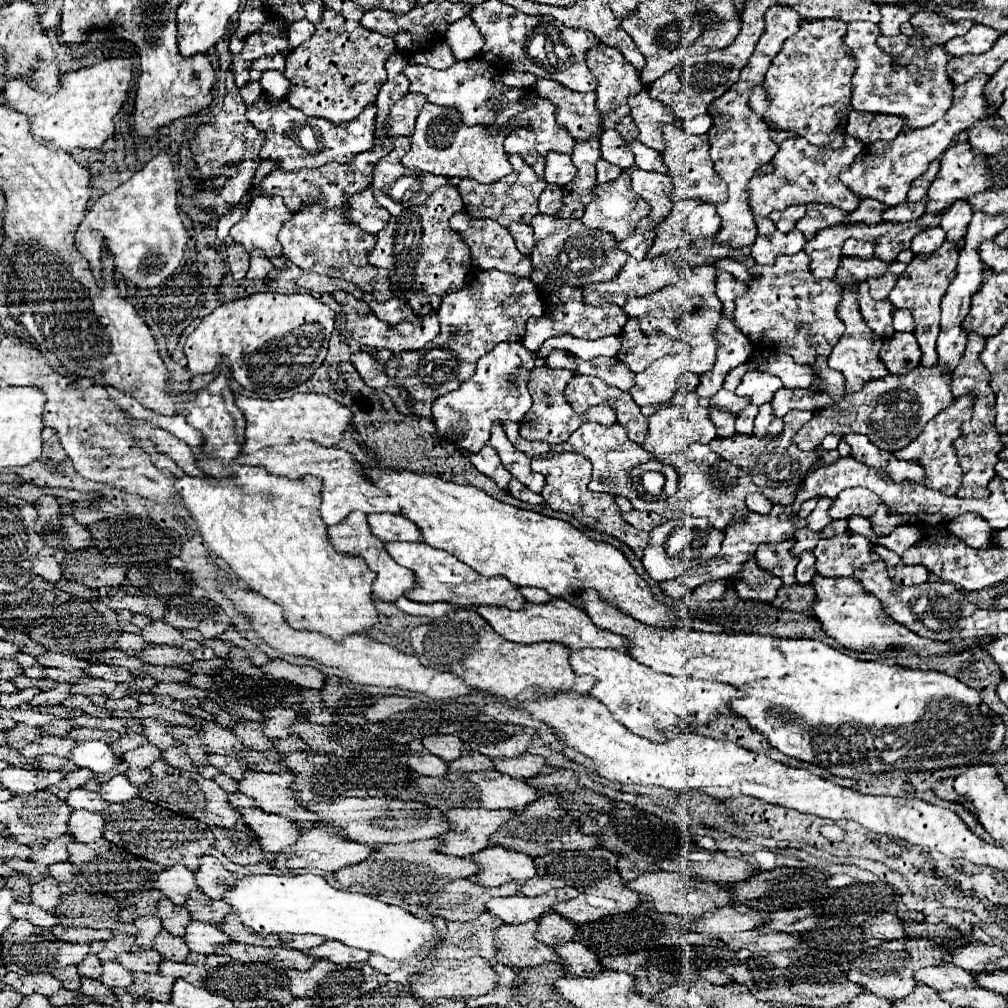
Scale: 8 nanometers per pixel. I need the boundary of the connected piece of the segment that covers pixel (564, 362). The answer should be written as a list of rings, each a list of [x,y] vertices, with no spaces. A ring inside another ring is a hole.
[[[553,350],[547,360],[545,360],[545,366],[549,368],[569,368],[569,370],[575,370],[575,362],[569,358],[569,352],[563,352],[563,350]]]

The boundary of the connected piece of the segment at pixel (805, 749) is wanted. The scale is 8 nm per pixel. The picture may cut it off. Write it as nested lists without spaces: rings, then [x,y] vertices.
[[[585,590],[583,594],[577,596],[579,606],[589,614],[589,618],[605,630],[617,632],[621,636],[627,636],[633,646],[629,648],[629,654],[633,658],[637,658],[637,662],[663,672],[663,674],[679,674],[679,672],[691,672],[693,678],[703,678],[703,680],[719,680],[725,684],[731,684],[735,688],[741,688],[747,692],[747,698],[743,700],[733,700],[731,708],[735,714],[747,718],[747,722],[765,734],[765,738],[771,742],[771,746],[775,746],[779,752],[793,756],[801,762],[809,762],[809,764],[817,764],[821,768],[825,768],[829,774],[847,778],[847,780],[875,780],[875,778],[899,778],[899,776],[911,776],[911,774],[919,774],[919,772],[935,772],[935,770],[943,770],[943,768],[963,768],[969,766],[975,760],[981,760],[983,756],[995,756],[1001,750],[1003,738],[1005,738],[1005,722],[999,714],[995,714],[987,704],[979,702],[979,694],[977,690],[971,690],[967,684],[959,682],[957,678],[951,678],[949,674],[937,672],[937,670],[915,670],[915,668],[907,668],[907,666],[899,666],[899,664],[887,664],[883,660],[857,660],[837,648],[831,648],[819,640],[795,640],[795,638],[773,638],[773,636],[759,636],[759,634],[725,634],[725,632],[697,632],[697,630],[689,630],[689,628],[657,628],[657,626],[647,626],[631,616],[627,616],[625,612],[621,612],[617,606],[613,606],[611,602],[603,600],[599,592],[595,590]]]

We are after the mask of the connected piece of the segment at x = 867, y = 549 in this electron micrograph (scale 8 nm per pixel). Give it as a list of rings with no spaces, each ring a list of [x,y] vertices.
[[[853,532],[821,540],[813,550],[817,556],[817,572],[821,576],[833,578],[851,576],[853,570],[863,566],[865,562],[879,560],[879,556],[871,552],[871,546],[873,542]]]

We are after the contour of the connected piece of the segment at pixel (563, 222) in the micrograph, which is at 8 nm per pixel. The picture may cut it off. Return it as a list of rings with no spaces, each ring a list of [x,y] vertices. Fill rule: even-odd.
[[[537,214],[531,222],[531,228],[535,232],[535,246],[533,250],[539,250],[539,256],[531,256],[535,262],[535,274],[531,280],[535,284],[555,282],[557,286],[585,286],[593,282],[609,282],[619,274],[623,268],[627,254],[617,248],[615,236],[607,234],[605,230],[591,230],[583,226],[581,220],[569,220],[569,218],[555,218]]]

